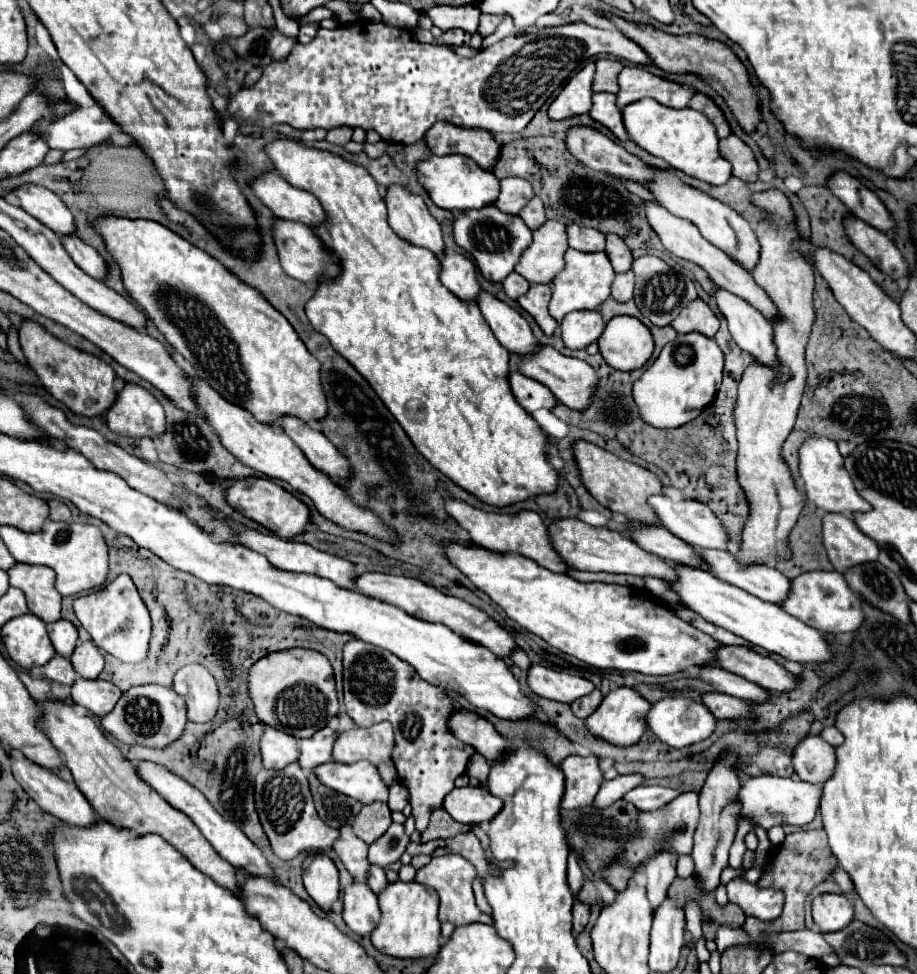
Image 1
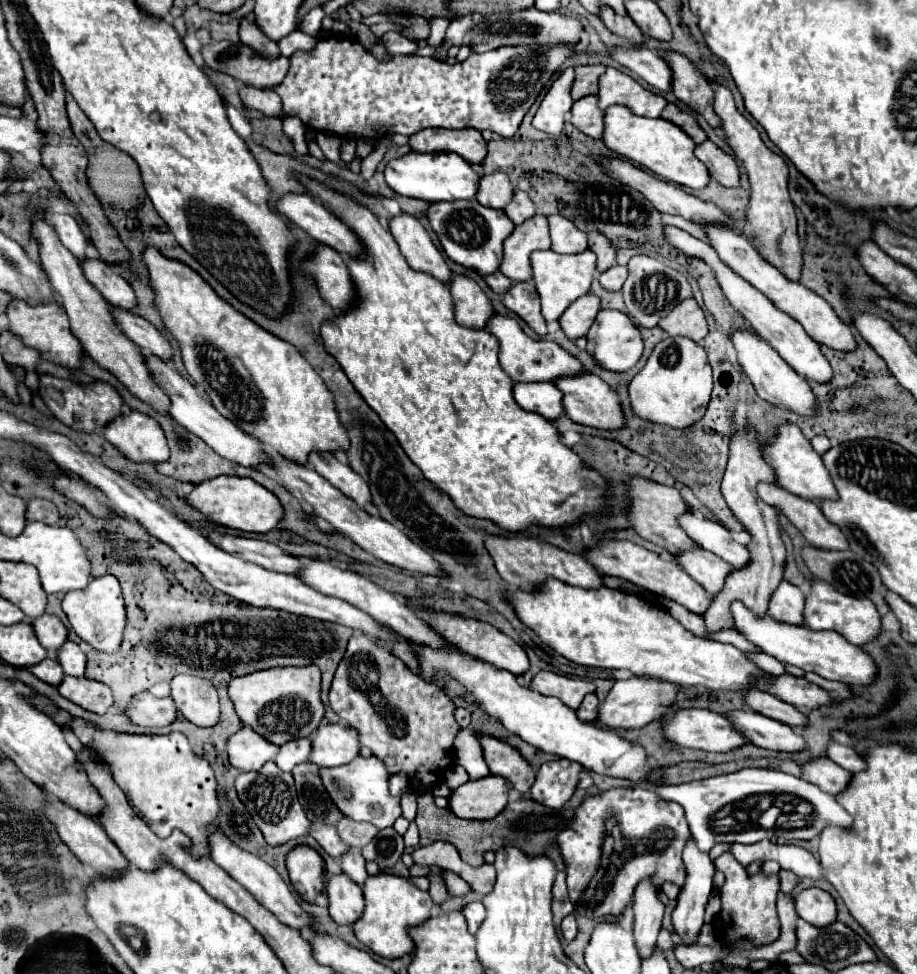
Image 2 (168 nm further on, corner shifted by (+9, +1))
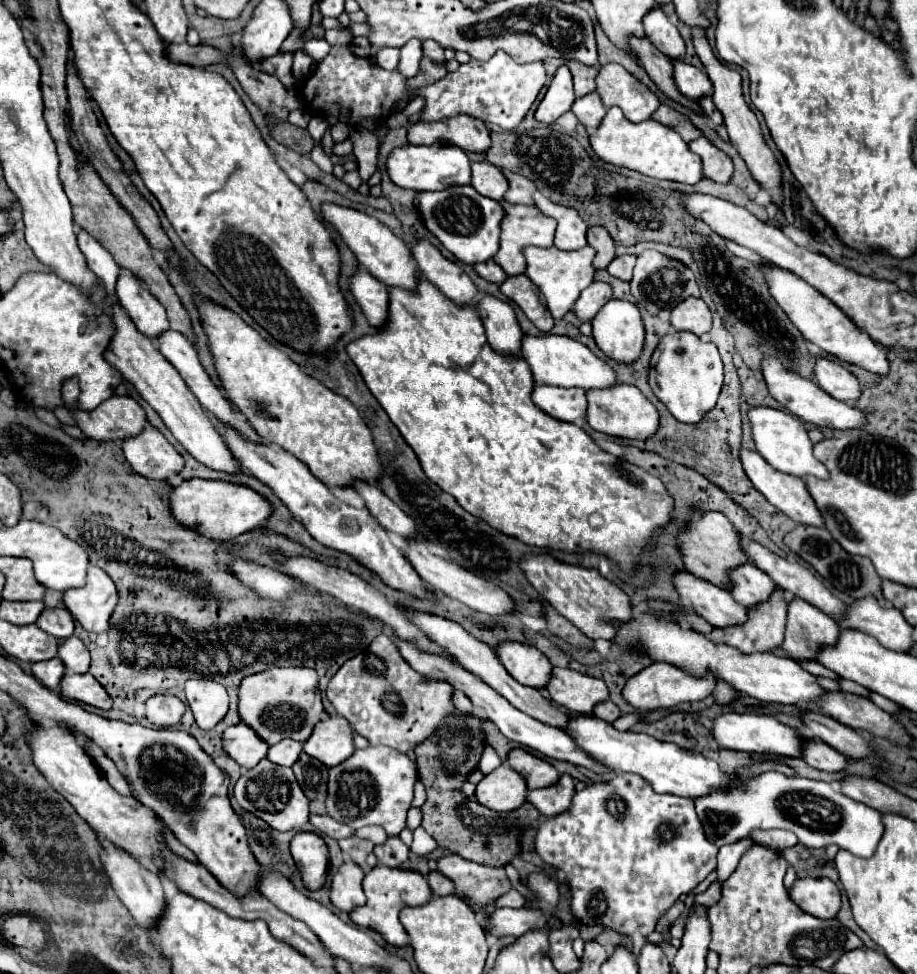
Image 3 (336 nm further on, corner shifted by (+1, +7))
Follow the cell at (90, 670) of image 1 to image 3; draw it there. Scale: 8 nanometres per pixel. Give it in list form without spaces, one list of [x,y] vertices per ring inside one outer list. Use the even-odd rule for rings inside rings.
[[[78,637],[62,639],[58,645],[58,657],[70,673],[86,673],[90,667],[90,653]]]

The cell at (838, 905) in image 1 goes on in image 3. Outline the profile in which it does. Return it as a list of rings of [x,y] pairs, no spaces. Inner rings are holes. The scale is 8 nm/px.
[[[798,879],[790,897],[802,911],[818,919],[832,919],[840,909],[840,889],[830,879]]]

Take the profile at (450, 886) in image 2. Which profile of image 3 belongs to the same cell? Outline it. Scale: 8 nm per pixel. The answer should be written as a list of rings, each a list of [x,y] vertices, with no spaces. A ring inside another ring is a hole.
[[[430,871],[428,873],[428,883],[430,883],[430,889],[438,895],[452,895],[454,893],[454,881],[450,881],[446,875],[442,875],[440,871]]]

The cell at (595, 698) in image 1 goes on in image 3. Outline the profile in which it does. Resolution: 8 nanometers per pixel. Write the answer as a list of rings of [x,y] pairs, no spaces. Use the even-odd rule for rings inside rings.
[[[606,699],[606,701],[600,701],[598,707],[594,707],[594,715],[608,721],[608,723],[612,723],[620,717],[620,709],[610,699]]]

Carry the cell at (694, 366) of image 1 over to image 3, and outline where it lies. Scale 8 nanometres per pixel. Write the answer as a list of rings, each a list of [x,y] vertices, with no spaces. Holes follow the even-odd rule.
[[[676,331],[662,337],[650,361],[648,383],[654,395],[682,423],[698,423],[710,409],[714,409],[718,393],[722,389],[722,381],[724,371],[716,345],[706,343],[688,331]]]

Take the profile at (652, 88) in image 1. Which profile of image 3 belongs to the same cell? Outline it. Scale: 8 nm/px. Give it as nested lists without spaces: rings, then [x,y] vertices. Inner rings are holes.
[[[618,63],[602,65],[596,85],[596,93],[602,97],[602,103],[606,107],[618,105],[634,123],[650,119],[660,107],[656,93],[652,93],[640,79],[636,79]]]

